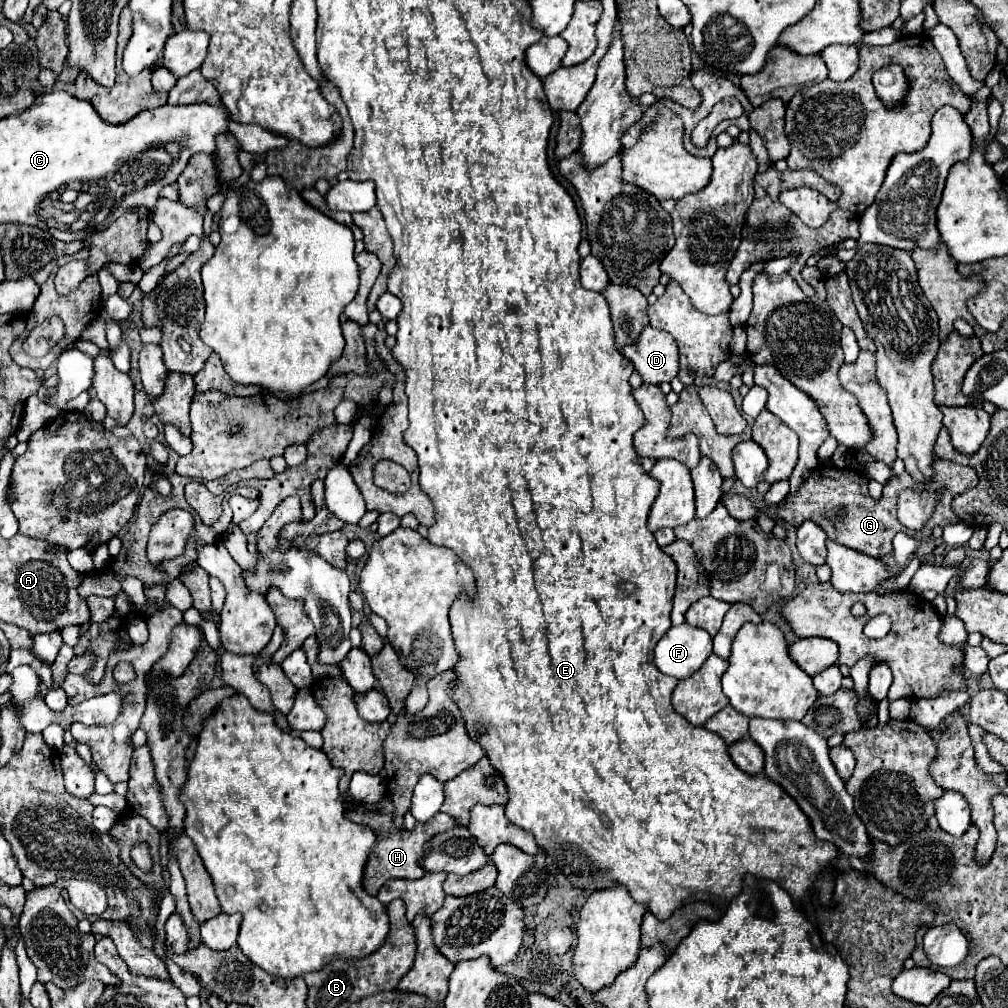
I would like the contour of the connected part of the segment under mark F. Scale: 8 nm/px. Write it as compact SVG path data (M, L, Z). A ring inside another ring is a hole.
M690 624L672 626L654 648L654 664L660 672L678 680L692 676L712 652L712 636Z

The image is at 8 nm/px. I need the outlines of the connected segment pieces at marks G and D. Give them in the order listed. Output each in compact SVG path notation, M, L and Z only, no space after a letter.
M820 464L812 470L812 474L798 488L794 500L788 500L778 506L778 516L790 522L792 526L802 524L804 520L812 520L818 524L826 536L838 544L864 552L872 558L882 558L892 552L892 538L896 532L902 532L902 524L896 518L896 498L904 488L916 488L916 482L908 472L900 476L892 476L884 484L882 498L874 500L868 494L868 478L856 470L840 470L830 464Z
M646 326L634 344L626 344L622 354L634 364L646 384L670 382L678 374L678 348L674 338L652 326Z

